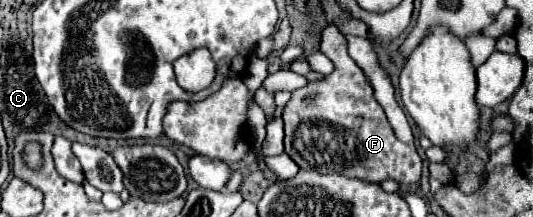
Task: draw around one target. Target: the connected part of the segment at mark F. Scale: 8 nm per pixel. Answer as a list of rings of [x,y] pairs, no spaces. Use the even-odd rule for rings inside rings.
[[[326,26],[322,30],[322,42],[320,50],[330,58],[336,60],[334,72],[328,74],[322,80],[308,82],[306,86],[292,92],[290,102],[284,108],[284,152],[302,168],[302,170],[318,170],[320,174],[342,174],[348,178],[368,180],[374,184],[380,184],[388,178],[400,182],[400,184],[416,184],[422,174],[422,158],[418,154],[418,148],[414,144],[404,144],[396,138],[390,122],[386,120],[386,114],[382,106],[376,102],[370,82],[366,80],[364,72],[356,66],[356,62],[346,52],[346,38],[338,32],[336,26]],[[306,94],[314,94],[314,100],[310,104],[304,102]]]

